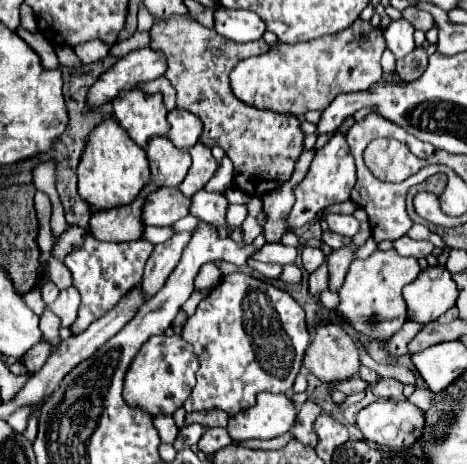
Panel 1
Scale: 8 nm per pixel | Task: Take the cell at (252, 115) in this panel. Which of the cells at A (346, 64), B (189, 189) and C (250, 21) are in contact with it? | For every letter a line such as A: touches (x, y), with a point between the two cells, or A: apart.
A: touches (250, 104)
B: touches (205, 144)
C: touches (234, 40)

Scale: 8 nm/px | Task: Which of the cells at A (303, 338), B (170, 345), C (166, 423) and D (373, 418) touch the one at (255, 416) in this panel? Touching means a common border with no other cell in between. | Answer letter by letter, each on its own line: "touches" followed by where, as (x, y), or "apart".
A: touches (256, 400)
B: apart
C: apart
D: apart

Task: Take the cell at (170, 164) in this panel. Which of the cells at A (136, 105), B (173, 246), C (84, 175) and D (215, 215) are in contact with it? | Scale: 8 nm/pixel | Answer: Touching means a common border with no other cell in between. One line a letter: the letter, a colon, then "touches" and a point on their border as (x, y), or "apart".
A: touches (155, 136)
B: apart
C: touches (148, 163)
D: apart

